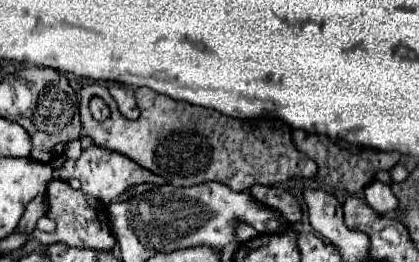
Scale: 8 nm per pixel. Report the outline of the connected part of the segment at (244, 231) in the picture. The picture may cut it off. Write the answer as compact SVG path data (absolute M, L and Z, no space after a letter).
M233 221L233 225L237 227L237 239L245 241L245 239L253 239L257 235L257 231L251 225L245 225L241 221Z

